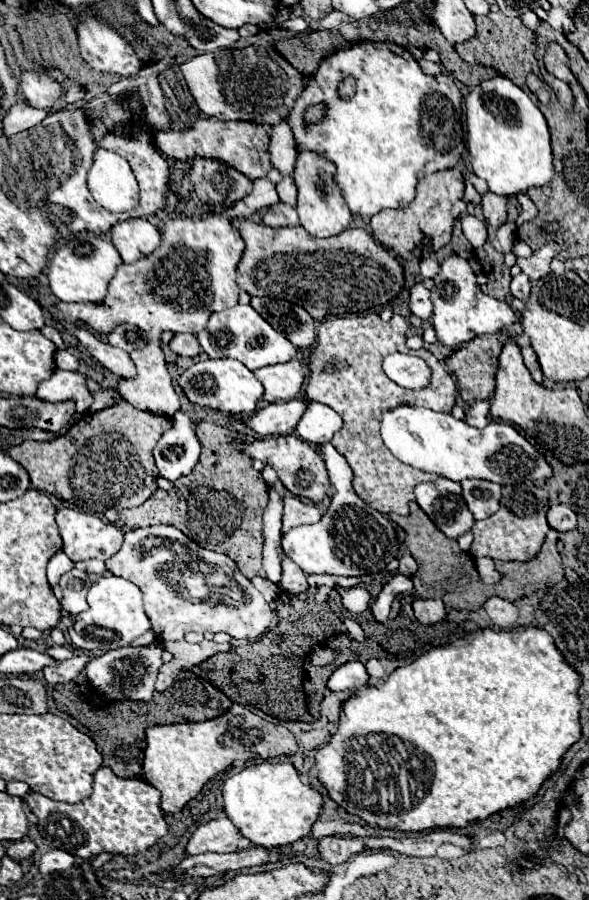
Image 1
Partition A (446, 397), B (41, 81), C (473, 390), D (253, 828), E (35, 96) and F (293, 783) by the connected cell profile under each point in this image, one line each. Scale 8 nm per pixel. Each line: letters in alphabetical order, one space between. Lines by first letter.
A
B E
C
D F

